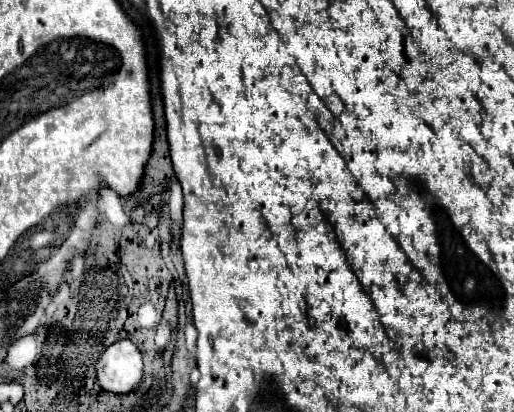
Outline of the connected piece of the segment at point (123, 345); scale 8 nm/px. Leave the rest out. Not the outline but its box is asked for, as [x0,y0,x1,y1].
[97,340,143,392]

